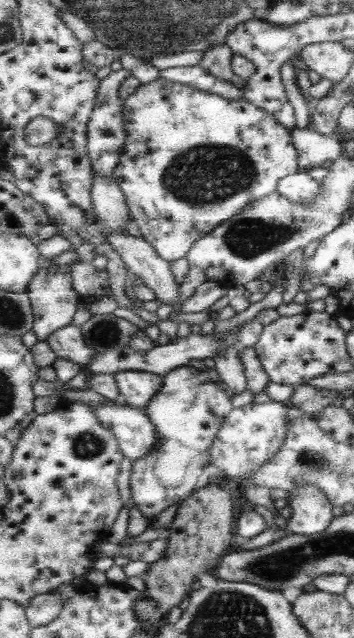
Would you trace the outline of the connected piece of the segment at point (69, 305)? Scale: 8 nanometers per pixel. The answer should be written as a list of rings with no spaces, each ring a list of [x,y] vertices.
[[[71,262],[63,266],[41,267],[31,279],[28,294],[31,299],[35,319],[33,332],[40,340],[47,341],[47,337],[51,333],[70,325],[74,321],[78,305],[83,301],[87,302],[73,286],[72,271],[75,264],[76,262]]]

